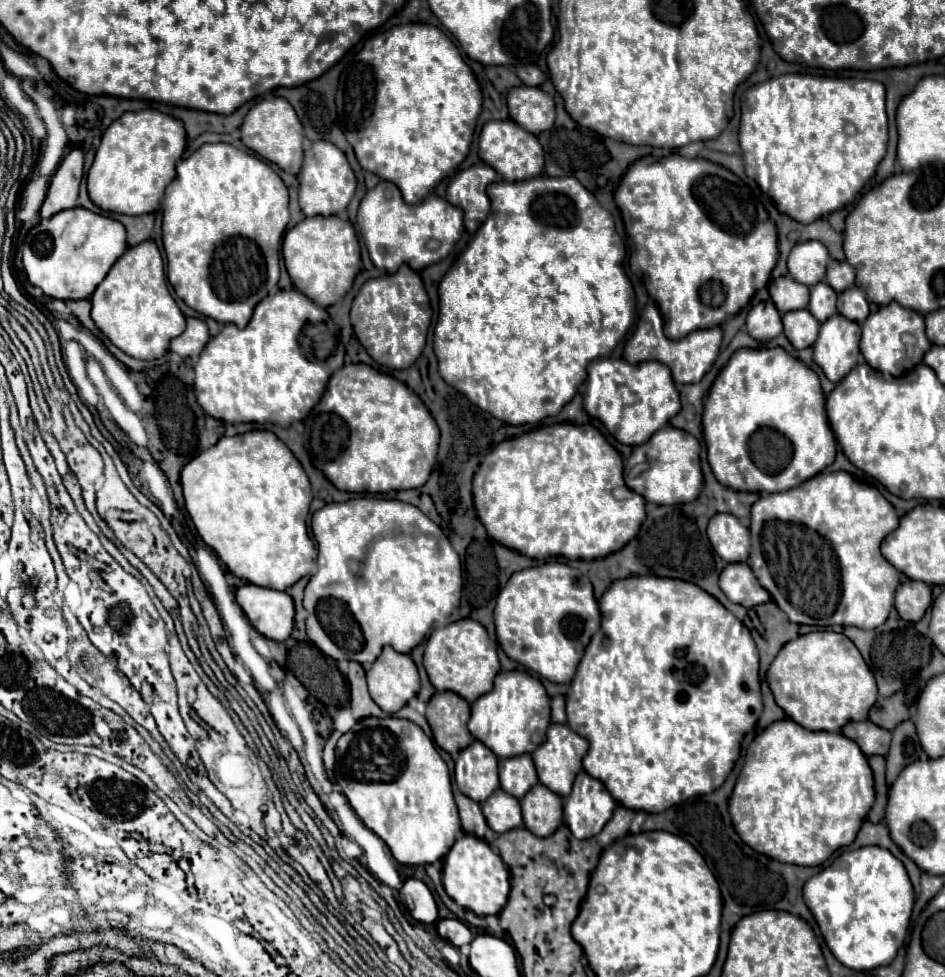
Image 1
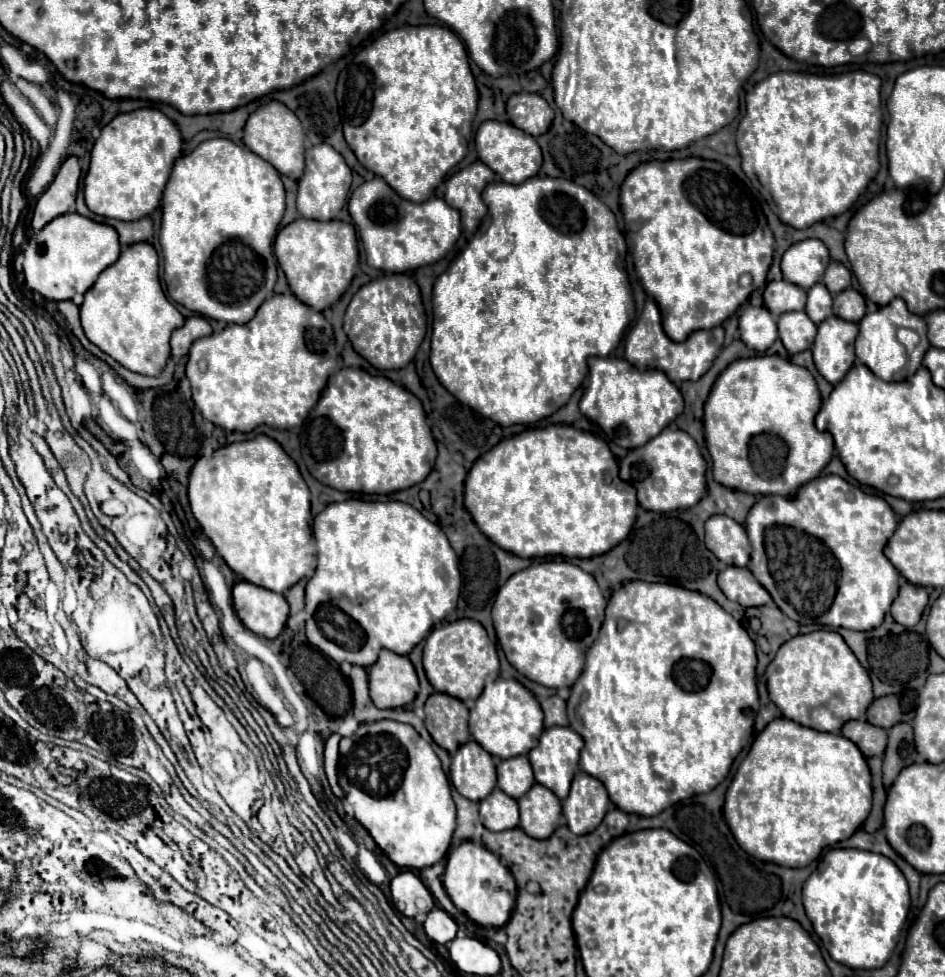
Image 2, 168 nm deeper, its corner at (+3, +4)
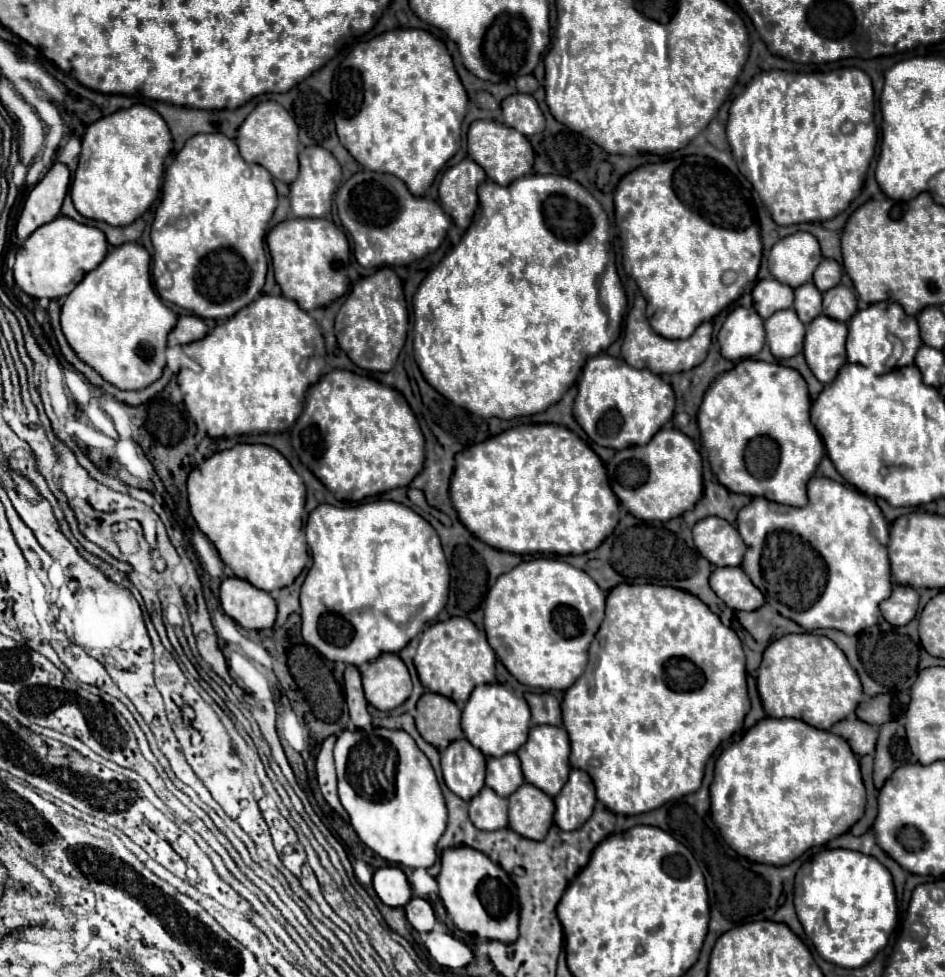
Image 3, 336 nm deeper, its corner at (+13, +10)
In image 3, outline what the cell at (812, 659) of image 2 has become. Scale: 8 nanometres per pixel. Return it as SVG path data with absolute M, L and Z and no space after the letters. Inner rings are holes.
M786 634L774 640L764 652L764 660L758 668L756 680L762 704L770 716L796 718L820 730L830 730L834 722L840 722L842 718L852 714L862 698L860 678L858 674L854 674L854 668L850 666L846 654L842 654L842 650L830 638L816 634Z

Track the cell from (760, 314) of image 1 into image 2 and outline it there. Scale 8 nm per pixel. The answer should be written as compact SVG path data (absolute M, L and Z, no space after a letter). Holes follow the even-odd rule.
M746 306L740 312L738 330L740 330L740 340L756 352L766 352L778 338L776 320L764 306L760 308Z

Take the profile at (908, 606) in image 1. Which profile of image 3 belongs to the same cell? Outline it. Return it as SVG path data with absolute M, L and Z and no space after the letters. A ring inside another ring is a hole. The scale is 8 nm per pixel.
M900 584L892 590L892 596L880 604L880 610L882 610L882 616L892 626L904 626L916 616L918 592L910 586Z

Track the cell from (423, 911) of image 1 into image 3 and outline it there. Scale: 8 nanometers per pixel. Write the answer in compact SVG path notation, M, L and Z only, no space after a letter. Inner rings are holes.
M386 866L374 872L374 890L378 898L392 908L406 906L412 898L406 874L396 866Z

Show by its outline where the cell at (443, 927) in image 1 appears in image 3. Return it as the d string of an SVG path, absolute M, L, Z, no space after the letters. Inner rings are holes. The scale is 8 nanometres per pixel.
M412 898L406 906L406 918L418 932L430 932L436 924L432 906L422 898Z

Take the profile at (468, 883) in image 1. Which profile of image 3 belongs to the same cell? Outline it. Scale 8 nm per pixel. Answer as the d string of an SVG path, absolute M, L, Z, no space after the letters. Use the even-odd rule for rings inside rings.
M470 846L446 848L440 860L442 868L436 880L440 898L454 924L464 932L478 934L486 940L514 942L514 938L518 938L518 892L502 866Z

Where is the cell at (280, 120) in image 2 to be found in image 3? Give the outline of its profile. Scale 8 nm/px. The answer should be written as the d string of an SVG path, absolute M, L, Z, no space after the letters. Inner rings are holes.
M260 102L238 128L236 144L246 162L262 164L274 178L290 184L298 176L298 126L278 102Z

